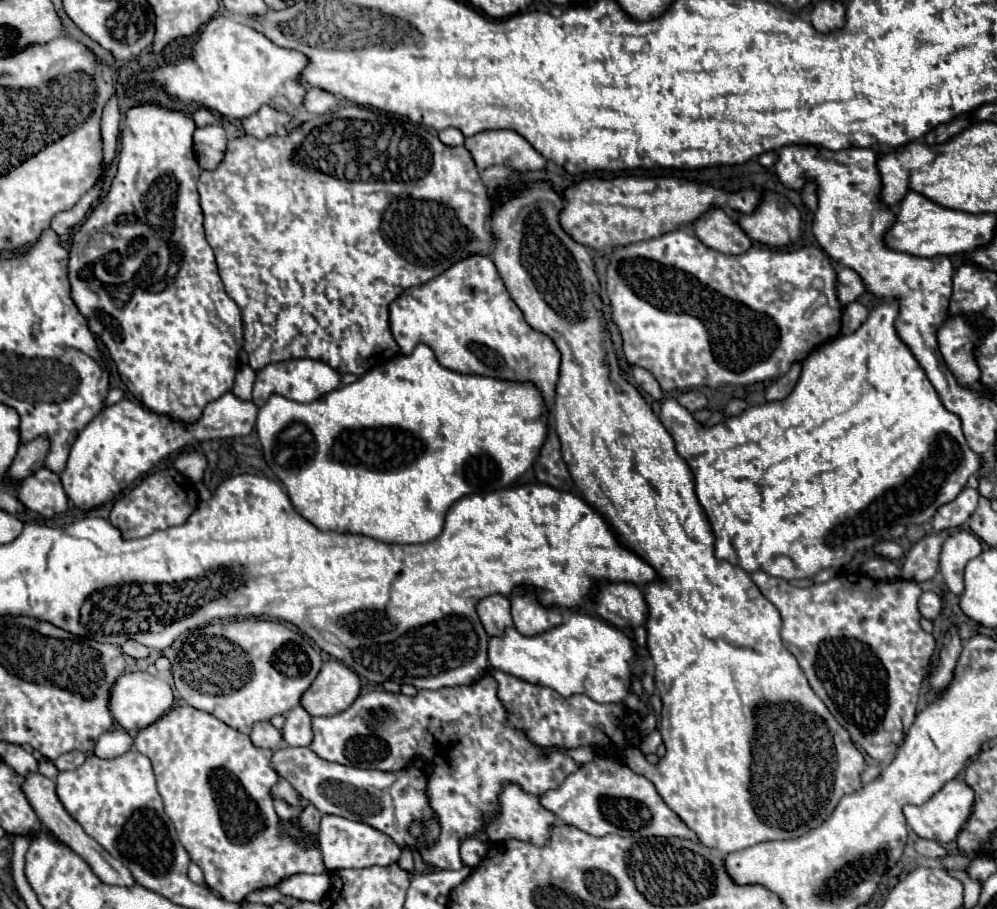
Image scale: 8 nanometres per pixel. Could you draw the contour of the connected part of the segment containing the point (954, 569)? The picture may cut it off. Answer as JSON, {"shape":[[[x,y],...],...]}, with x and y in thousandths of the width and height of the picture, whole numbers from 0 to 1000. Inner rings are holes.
{"shape":[[[964,584],[948,593],[942,626],[950,646],[958,655],[964,655],[966,650],[966,626],[970,617],[980,613],[982,608],[984,608],[984,595],[974,584]]]}

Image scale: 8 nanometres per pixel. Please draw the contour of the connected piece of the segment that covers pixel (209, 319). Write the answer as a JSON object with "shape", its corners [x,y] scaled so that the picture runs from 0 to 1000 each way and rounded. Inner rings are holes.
{"shape":[[[155,113],[131,118],[125,124],[117,193],[111,201],[107,217],[101,219],[101,223],[93,230],[89,241],[83,245],[83,250],[73,259],[73,272],[71,272],[71,285],[69,285],[69,309],[71,309],[73,331],[77,333],[79,342],[87,349],[89,362],[95,369],[99,369],[99,373],[107,380],[127,428],[135,435],[135,439],[141,446],[145,446],[153,454],[168,457],[172,463],[180,463],[180,465],[198,465],[202,461],[202,454],[208,443],[220,439],[224,432],[234,428],[238,404],[240,404],[238,391],[240,391],[240,384],[244,382],[242,342],[224,318],[224,311],[218,300],[214,274],[210,272],[206,256],[204,256],[204,234],[200,228],[200,212],[198,212],[198,197],[200,197],[202,184],[194,168],[194,144],[196,144],[196,135],[192,129],[188,129],[180,122],[170,122]],[[103,263],[111,263],[111,270],[103,270]]]}

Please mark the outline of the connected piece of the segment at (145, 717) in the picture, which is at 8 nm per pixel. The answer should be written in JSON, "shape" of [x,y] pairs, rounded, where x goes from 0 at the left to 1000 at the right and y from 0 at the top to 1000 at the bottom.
{"shape":[[[127,738],[127,740],[123,740],[117,747],[117,751],[115,751],[113,760],[111,760],[109,780],[111,780],[113,789],[115,789],[115,793],[123,802],[127,802],[127,804],[139,804],[139,802],[155,795],[165,784],[170,784],[172,778],[174,778],[174,771],[176,771],[174,758],[163,747],[153,745],[147,738],[135,738],[135,740]]]}

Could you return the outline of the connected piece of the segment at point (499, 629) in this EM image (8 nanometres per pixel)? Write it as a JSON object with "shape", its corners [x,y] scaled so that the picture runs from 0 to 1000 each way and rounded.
{"shape":[[[488,655],[478,663],[478,677],[490,699],[503,699],[507,690],[513,690],[511,659],[507,655]]]}

